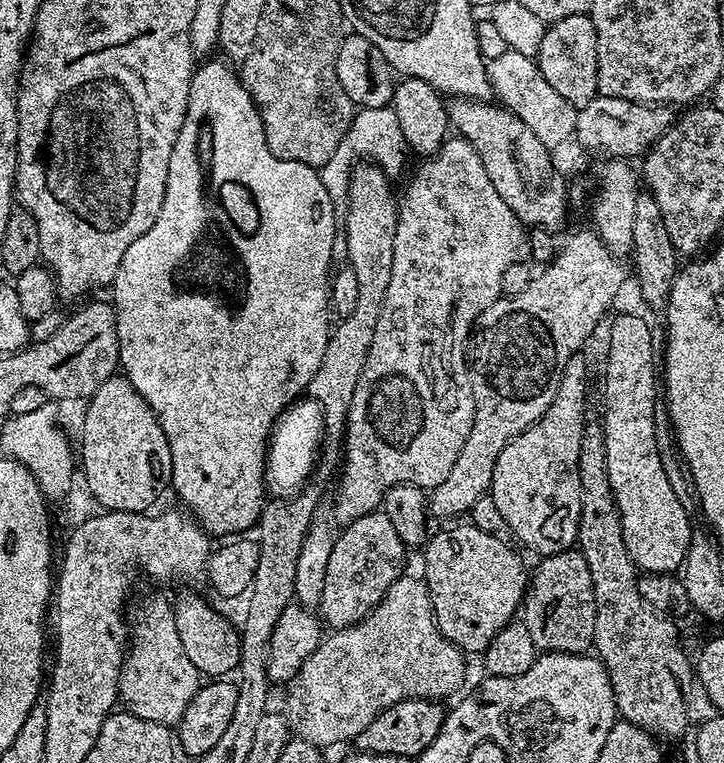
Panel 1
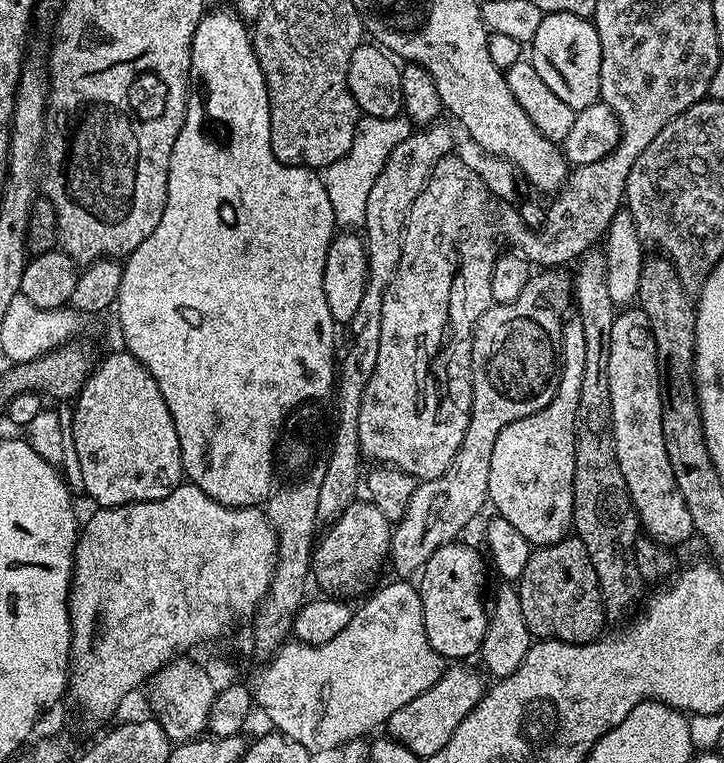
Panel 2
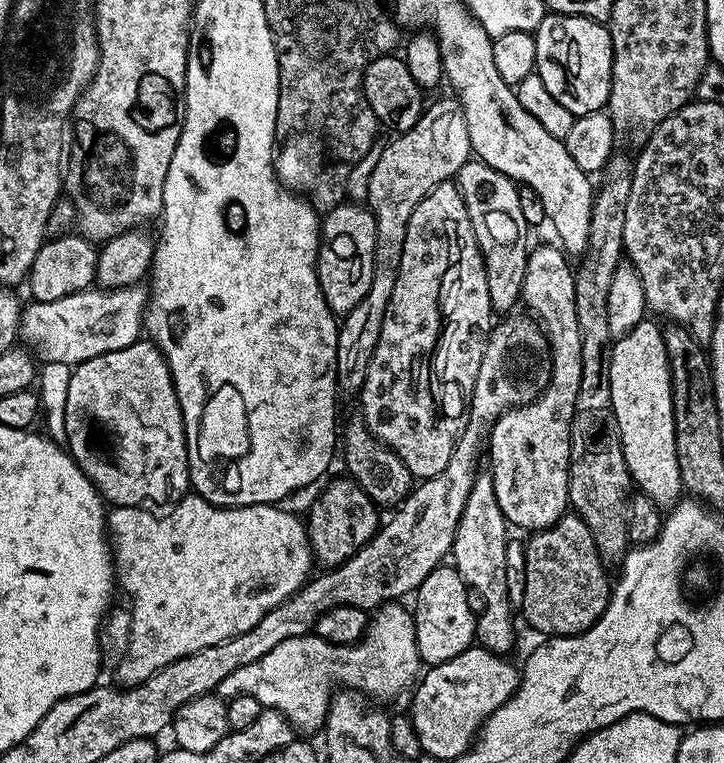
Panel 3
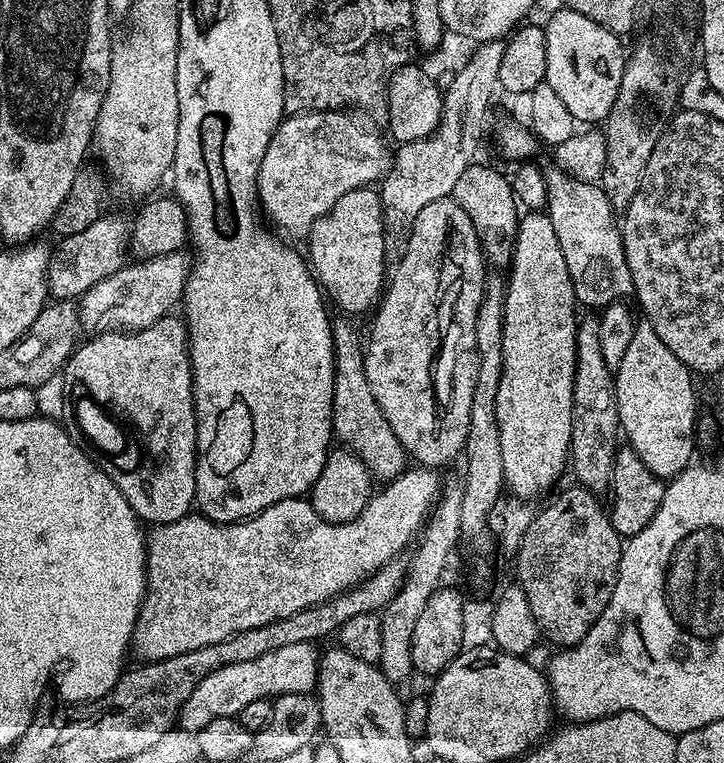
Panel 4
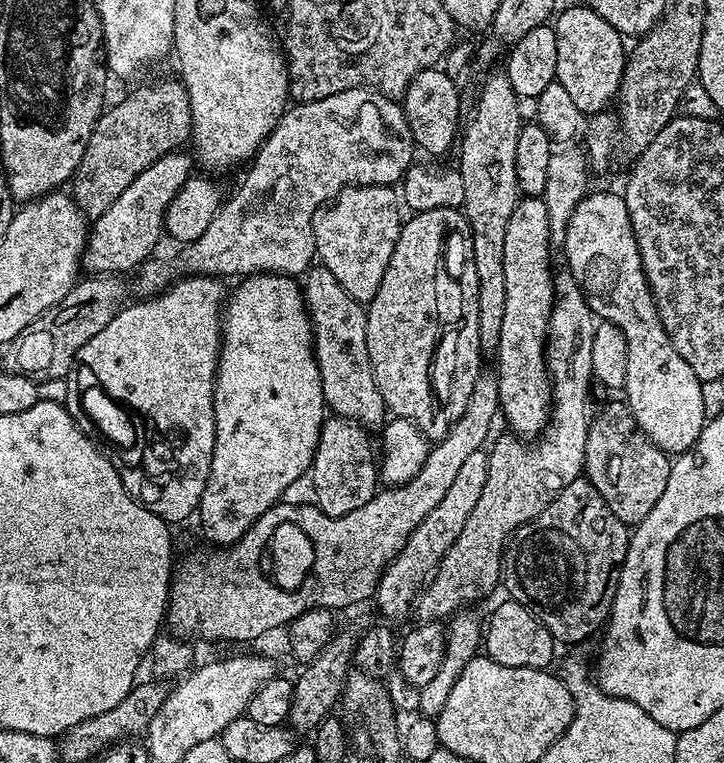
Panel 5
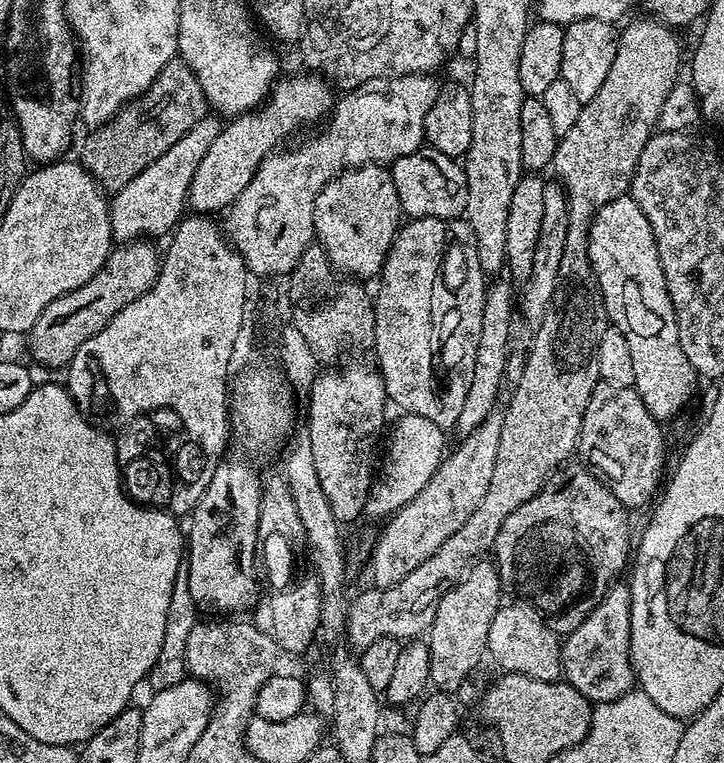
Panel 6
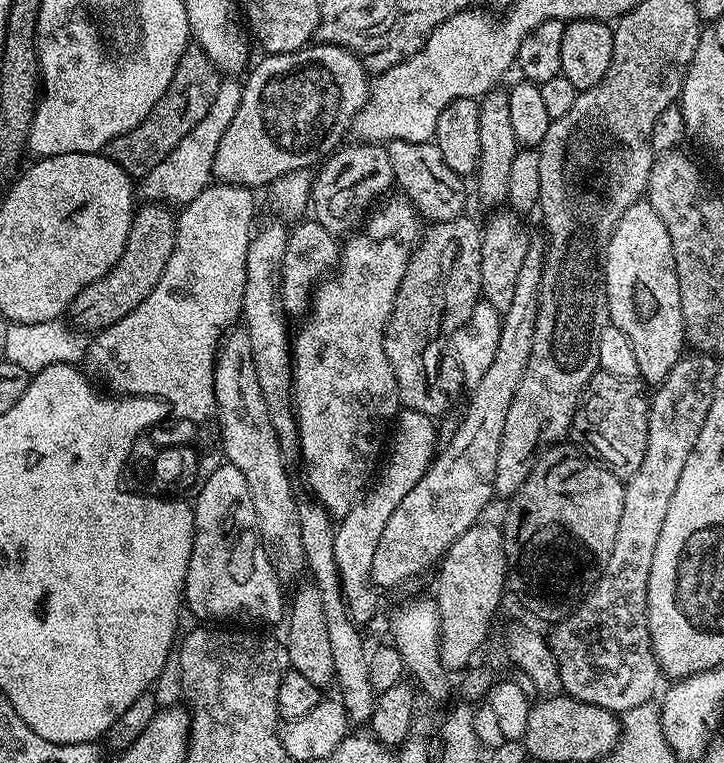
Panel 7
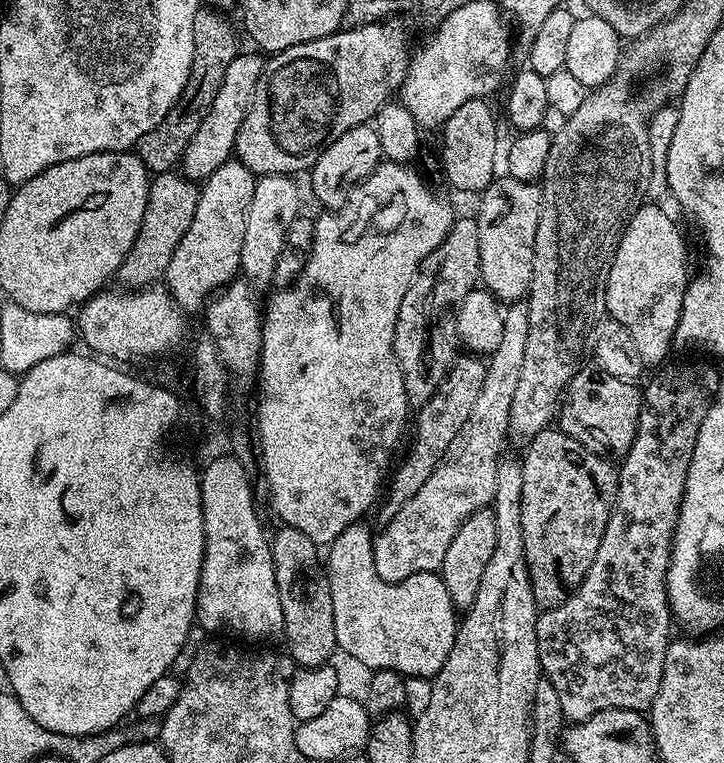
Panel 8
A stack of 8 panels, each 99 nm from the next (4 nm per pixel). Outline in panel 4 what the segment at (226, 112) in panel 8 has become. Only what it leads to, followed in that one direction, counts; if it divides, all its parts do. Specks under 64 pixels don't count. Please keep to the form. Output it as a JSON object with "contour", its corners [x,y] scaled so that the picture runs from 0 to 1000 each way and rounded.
{"contour":[[[140,280],[130,291],[130,296],[119,296],[119,301],[112,301],[108,307],[97,307],[81,316],[83,321],[76,321],[72,342],[66,345],[66,380],[73,394],[98,393],[116,387],[119,380],[135,375],[141,364],[152,364],[164,351],[173,350],[174,339],[180,330],[180,294],[166,283],[149,283]]]}

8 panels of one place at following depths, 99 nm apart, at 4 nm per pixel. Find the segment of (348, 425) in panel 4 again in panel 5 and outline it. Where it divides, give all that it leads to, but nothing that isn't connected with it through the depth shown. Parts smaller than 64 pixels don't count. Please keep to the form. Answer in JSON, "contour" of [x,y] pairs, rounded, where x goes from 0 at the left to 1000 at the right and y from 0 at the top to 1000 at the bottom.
{"contour":[[[446,349],[425,353],[417,367],[417,381],[420,400],[425,402],[425,421],[431,425],[431,460],[436,464],[452,539],[475,550],[490,550],[510,564],[529,562],[533,536],[506,459],[508,410],[504,400],[483,391],[483,385],[472,380],[467,364]]]}

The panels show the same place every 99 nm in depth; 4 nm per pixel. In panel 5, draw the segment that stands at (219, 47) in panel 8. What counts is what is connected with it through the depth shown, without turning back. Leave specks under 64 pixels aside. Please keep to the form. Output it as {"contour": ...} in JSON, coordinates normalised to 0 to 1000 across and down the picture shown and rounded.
{"contour":[[[247,102],[218,105],[210,115],[188,115],[173,131],[140,147],[119,202],[108,212],[108,223],[97,237],[97,256],[110,278],[123,290],[137,286],[152,275],[157,260],[231,199],[253,195],[265,176],[265,151],[260,114]]]}

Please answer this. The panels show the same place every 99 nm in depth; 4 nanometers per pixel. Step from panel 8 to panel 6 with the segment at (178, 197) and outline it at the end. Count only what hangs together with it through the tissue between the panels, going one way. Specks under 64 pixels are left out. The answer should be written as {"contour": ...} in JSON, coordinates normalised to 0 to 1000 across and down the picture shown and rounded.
{"contour":[[[203,313],[182,315],[178,320],[156,324],[149,334],[149,345],[138,353],[124,370],[108,375],[108,380],[97,380],[86,385],[47,422],[41,436],[44,456],[50,460],[54,476],[61,482],[77,485],[87,484],[108,464],[108,453],[113,448],[120,448],[123,443],[130,443],[135,433],[141,433],[163,412],[163,406],[174,406],[180,396],[196,391],[202,380],[207,380],[215,374],[215,366],[221,358],[224,345],[222,332],[215,332],[214,318]]]}

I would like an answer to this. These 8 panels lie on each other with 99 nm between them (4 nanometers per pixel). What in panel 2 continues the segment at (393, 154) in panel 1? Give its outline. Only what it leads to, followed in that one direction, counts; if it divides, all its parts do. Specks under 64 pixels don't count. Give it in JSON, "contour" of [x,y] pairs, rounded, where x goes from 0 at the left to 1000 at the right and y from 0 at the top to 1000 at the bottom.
{"contour":[[[499,151],[493,157],[489,186],[481,201],[467,207],[467,212],[454,215],[445,225],[450,254],[465,271],[467,288],[471,295],[492,296],[499,292],[503,282],[503,265],[511,256],[511,244],[517,244],[517,233],[528,228],[528,218],[533,218],[533,207],[539,207],[544,191],[555,191],[555,186],[561,186],[561,181],[569,177],[570,172],[570,164],[557,151],[544,155]]]}

